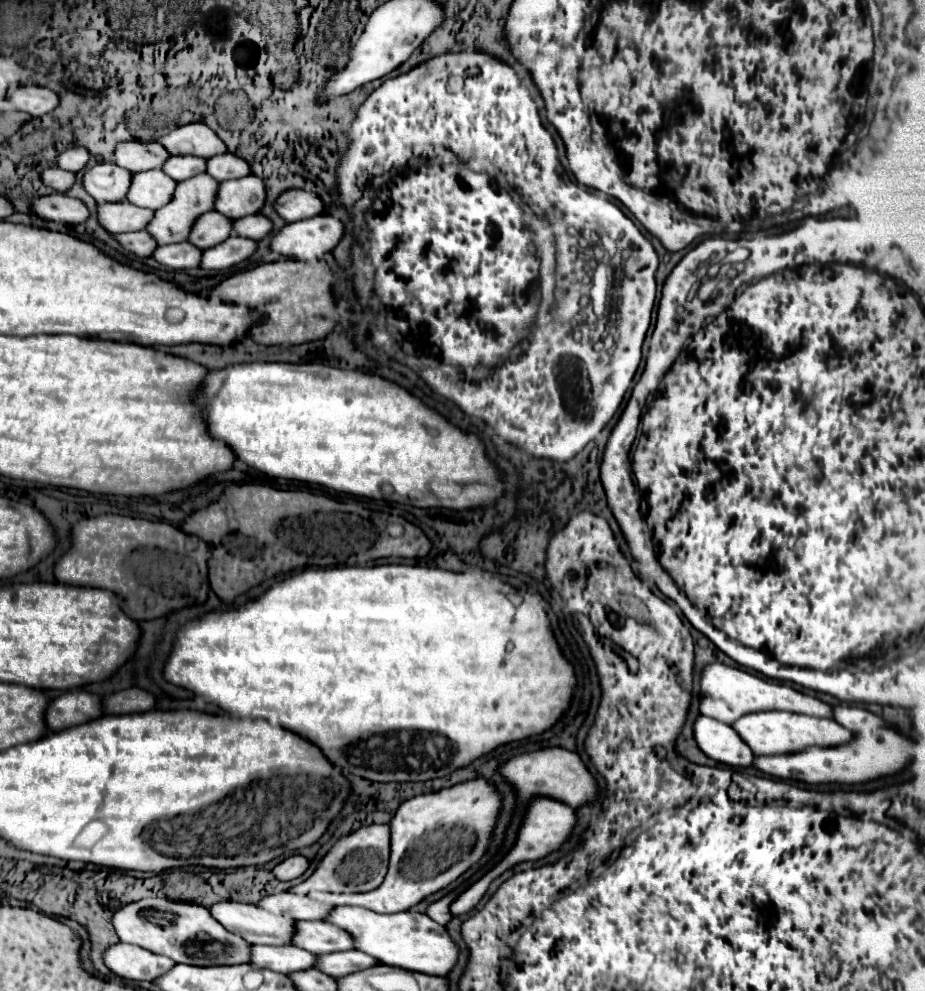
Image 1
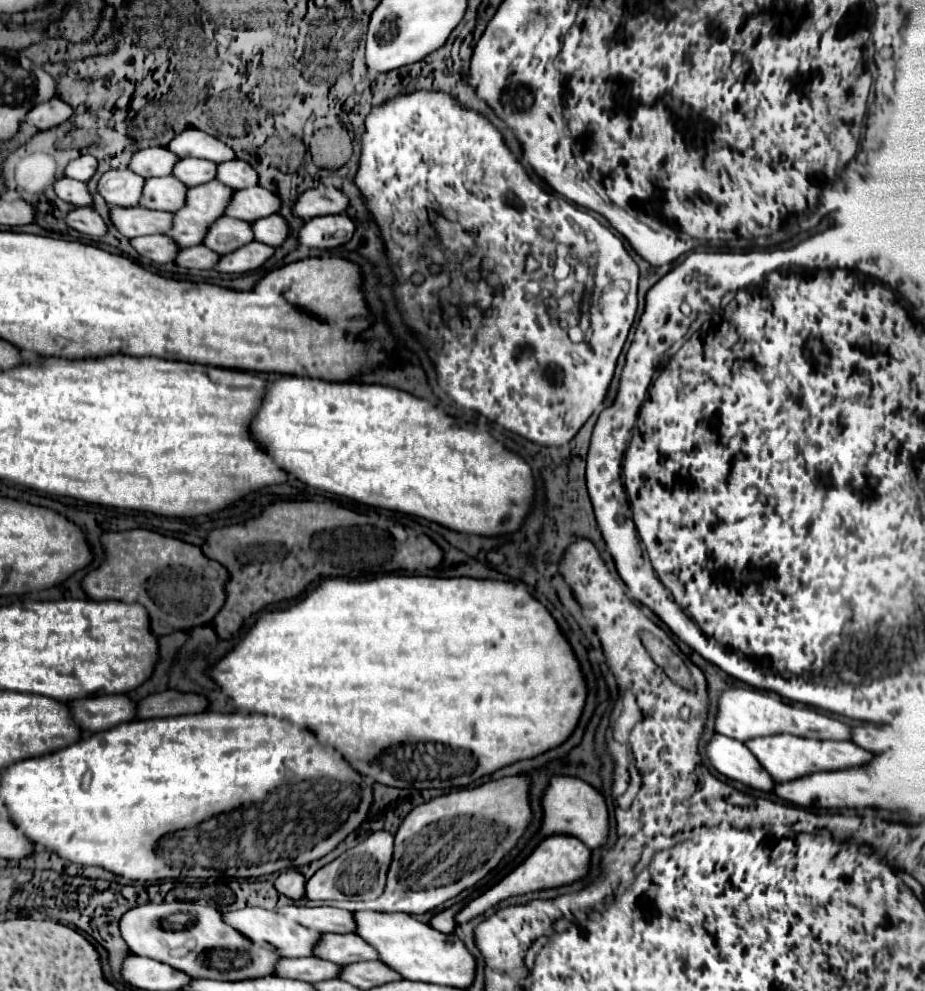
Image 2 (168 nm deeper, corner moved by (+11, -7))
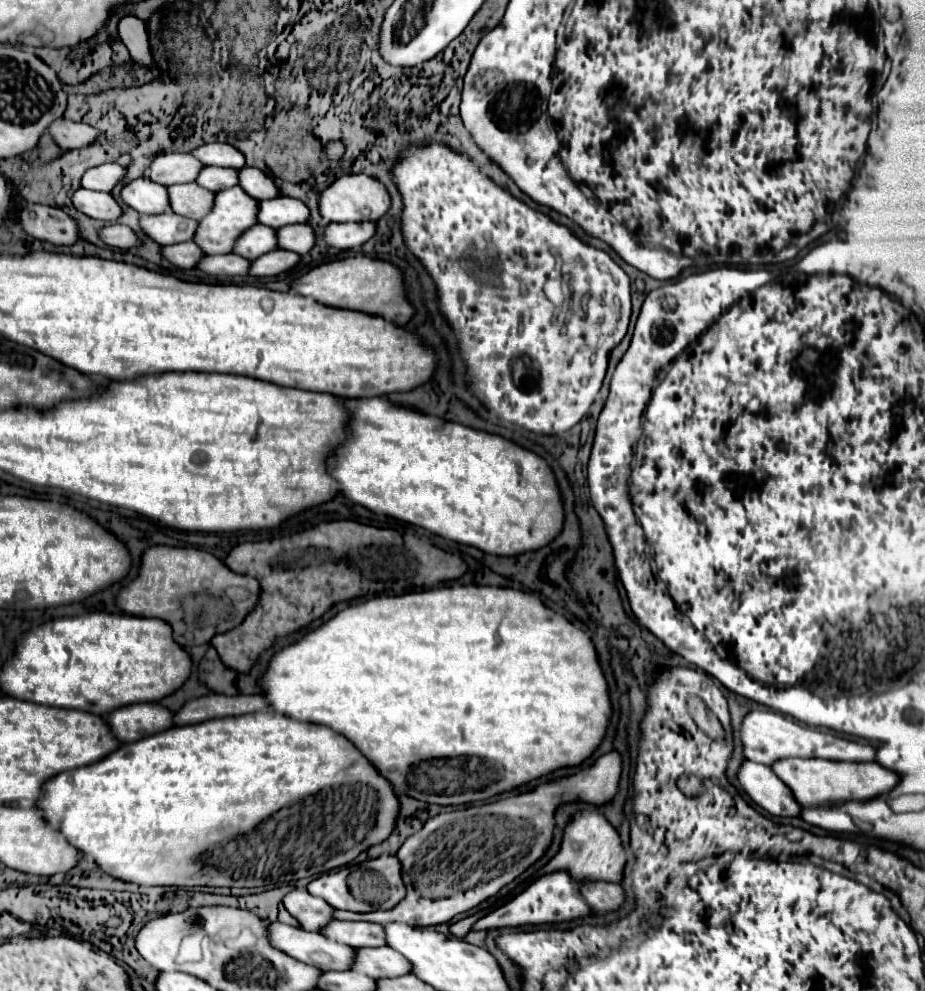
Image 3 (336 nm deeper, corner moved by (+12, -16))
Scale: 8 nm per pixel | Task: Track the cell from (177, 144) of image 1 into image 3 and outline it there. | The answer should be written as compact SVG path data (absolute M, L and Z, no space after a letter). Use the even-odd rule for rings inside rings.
M212 142L212 144L204 144L200 148L196 148L192 152L200 162L204 162L206 166L224 166L224 168L244 168L246 166L246 158L244 154L226 144L226 142Z

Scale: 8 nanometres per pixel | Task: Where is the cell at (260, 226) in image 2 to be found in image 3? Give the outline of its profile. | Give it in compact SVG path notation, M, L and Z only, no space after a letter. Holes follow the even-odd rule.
M292 224L292 226L284 226L278 230L280 248L306 254L314 248L314 244L316 244L316 232L310 224Z

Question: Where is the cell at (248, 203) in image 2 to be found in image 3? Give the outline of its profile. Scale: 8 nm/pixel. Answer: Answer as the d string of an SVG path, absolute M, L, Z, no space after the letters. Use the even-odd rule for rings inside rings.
M278 196L272 200L260 202L258 222L270 228L278 230L288 224L302 224L302 222L308 222L308 218L310 218L310 208L302 200Z

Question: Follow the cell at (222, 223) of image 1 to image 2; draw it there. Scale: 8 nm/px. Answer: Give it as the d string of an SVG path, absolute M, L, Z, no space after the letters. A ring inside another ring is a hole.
M219 217L207 231L203 245L211 251L225 255L253 241L251 225L233 217Z

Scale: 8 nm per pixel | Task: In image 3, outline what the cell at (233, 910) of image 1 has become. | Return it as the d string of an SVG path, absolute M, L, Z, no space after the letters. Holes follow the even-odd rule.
M282 922L270 924L270 940L272 944L286 952L288 956L316 966L324 972L328 970L350 970L356 950L346 944L338 944L336 940L328 940L322 934L306 932L304 928L294 928Z

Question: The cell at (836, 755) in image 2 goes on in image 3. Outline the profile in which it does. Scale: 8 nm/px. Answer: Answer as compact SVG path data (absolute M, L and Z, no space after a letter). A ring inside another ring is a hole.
M786 758L772 766L774 774L794 792L794 798L804 804L840 804L840 800L868 800L868 796L884 796L900 776L876 762L830 762L818 758Z

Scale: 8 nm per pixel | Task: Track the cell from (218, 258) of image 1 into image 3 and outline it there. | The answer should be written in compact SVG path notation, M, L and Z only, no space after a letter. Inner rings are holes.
M278 248L274 252L268 252L256 258L250 266L250 274L252 276L276 276L276 274L282 274L294 268L298 262L300 262L300 254Z

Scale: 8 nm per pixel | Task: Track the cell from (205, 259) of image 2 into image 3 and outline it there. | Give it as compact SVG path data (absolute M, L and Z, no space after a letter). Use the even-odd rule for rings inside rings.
M224 254L224 256L204 256L198 268L214 276L246 276L250 264L252 262L244 260L240 254Z

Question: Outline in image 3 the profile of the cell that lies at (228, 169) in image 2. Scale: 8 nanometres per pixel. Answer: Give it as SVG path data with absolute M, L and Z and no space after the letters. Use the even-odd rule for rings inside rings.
M242 168L240 170L240 186L256 200L268 200L280 196L276 182L270 176L264 176L258 168Z

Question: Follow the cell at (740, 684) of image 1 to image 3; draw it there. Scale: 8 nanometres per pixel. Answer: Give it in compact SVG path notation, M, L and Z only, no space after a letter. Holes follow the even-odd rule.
M754 710L746 714L740 730L740 738L744 744L744 754L752 762L760 762L766 766L772 766L774 760L780 760L784 756L800 756L800 758L822 758L822 760L876 760L876 748L864 746L852 740L838 738L834 734L822 732L814 726L802 724L786 714L774 712L774 710Z

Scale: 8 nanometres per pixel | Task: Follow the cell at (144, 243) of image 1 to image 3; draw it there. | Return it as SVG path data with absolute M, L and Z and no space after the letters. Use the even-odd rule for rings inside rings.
M194 240L182 242L182 244L164 246L164 248L162 248L162 254L164 254L172 264L176 264L178 268L194 268L194 266L204 258L202 248L200 248Z

